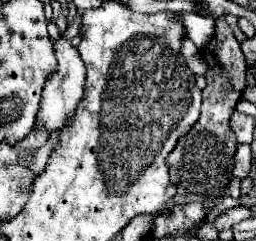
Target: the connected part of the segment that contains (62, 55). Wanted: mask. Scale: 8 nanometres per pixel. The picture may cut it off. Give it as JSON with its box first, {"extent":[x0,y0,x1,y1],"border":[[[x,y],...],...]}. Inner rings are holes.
{"extent":[37,39,85,133],"border":[[[57,39],[55,41],[55,55],[57,55],[57,69],[53,73],[49,73],[49,77],[45,81],[41,109],[37,115],[39,125],[43,125],[49,133],[55,129],[63,129],[67,125],[73,111],[77,109],[77,103],[83,97],[83,87],[85,87],[85,65],[81,63],[77,49],[67,39]]]}

